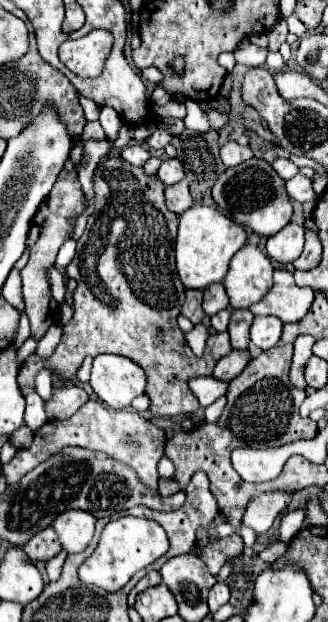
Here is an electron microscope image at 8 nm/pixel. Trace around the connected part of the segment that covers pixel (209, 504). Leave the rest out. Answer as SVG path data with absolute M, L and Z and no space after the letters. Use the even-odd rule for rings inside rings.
M195 473L195 475L191 477L189 485L185 487L185 495L187 495L187 499L185 499L185 505L181 507L181 511L161 513L161 511L149 509L149 507L133 507L133 509L125 511L127 515L139 515L139 517L155 519L155 521L165 529L171 547L169 547L169 551L167 551L163 557L159 557L159 559L151 565L151 567L157 569L157 571L161 569L161 565L163 565L167 559L171 559L171 557L175 557L175 555L181 555L181 553L189 553L191 547L195 545L195 531L197 531L197 527L199 527L199 525L209 527L209 521L211 521L213 515L217 515L217 511L219 511L219 507L217 507L217 499L215 499L213 493L209 491L209 479L207 479L205 473Z

